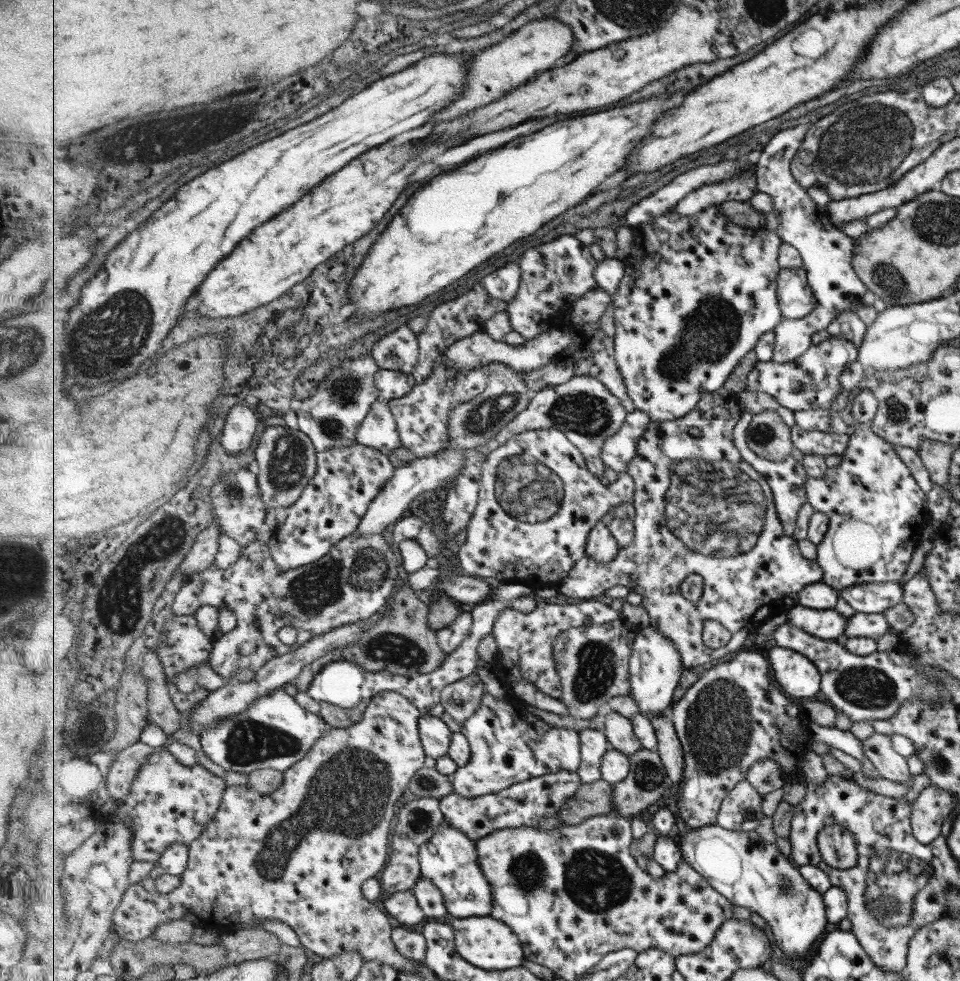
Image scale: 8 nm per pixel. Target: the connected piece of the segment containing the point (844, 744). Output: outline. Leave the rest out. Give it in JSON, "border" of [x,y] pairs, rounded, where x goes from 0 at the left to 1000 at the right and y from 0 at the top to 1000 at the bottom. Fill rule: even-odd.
{"border":[[[847,737],[842,740],[842,744],[844,744],[844,752],[847,755],[857,756],[857,758],[874,764],[894,775],[898,781],[897,789],[901,792],[905,792],[905,794],[916,793],[908,777],[900,770],[897,755],[889,751],[883,744],[874,744],[870,741],[859,742]]]}

